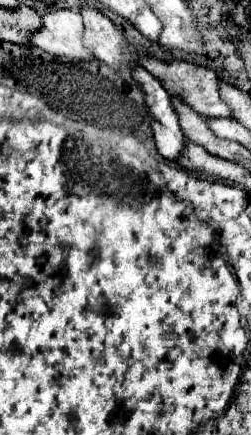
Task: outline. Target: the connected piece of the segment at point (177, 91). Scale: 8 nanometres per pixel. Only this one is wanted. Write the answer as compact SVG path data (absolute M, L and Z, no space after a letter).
M137 57L137 63L143 65L153 77L157 77L157 81L163 85L163 89L167 89L167 93L181 97L189 107L193 107L201 117L231 117L231 111L227 109L227 105L223 105L221 97L219 97L219 87L217 87L217 73L209 67L203 65L195 65L189 61L161 61L157 57Z

